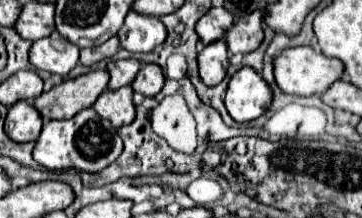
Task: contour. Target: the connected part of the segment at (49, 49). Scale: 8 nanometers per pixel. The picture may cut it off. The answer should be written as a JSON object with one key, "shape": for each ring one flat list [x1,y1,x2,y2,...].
{"shape":[[53,32,51,36,33,42,29,50,29,62,37,70,67,76,69,70,73,70,79,62,79,46,59,36,59,32]]}

